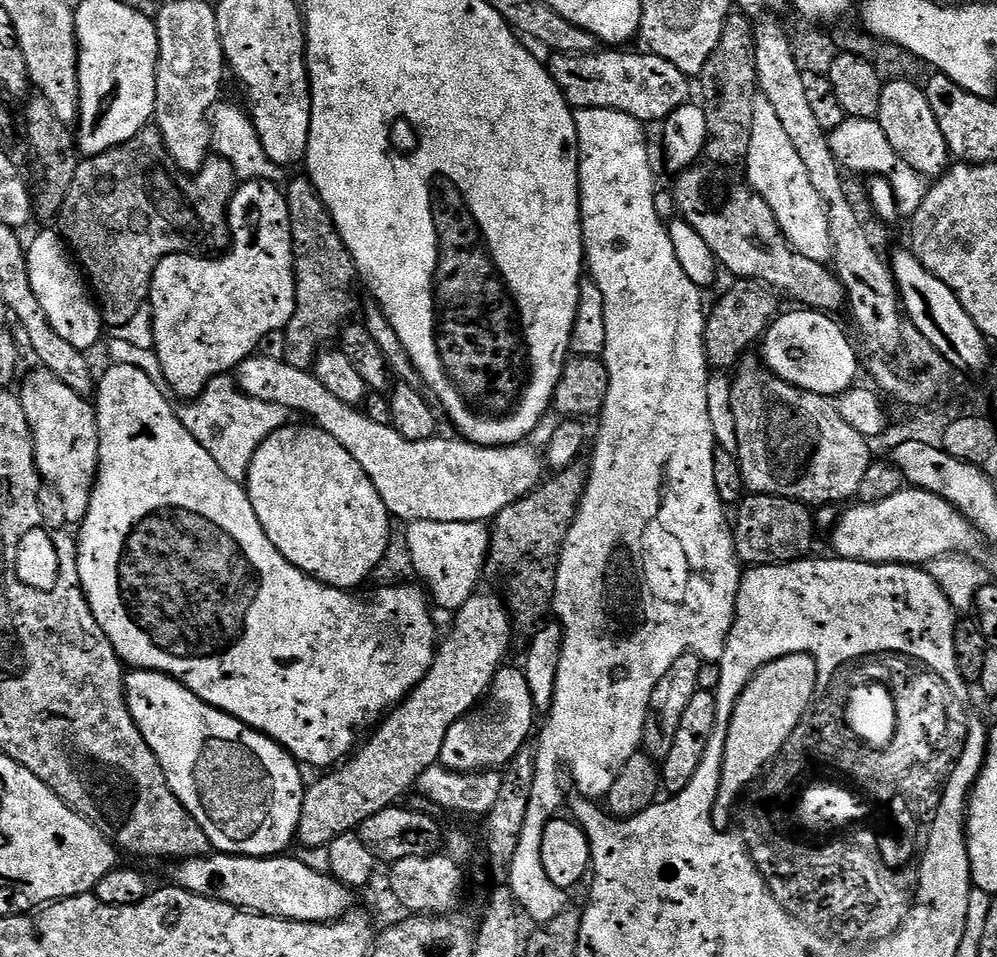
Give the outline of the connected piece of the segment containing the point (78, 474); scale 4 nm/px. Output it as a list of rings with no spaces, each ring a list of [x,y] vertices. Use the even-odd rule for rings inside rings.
[[[39,371],[32,372],[25,378],[24,385],[18,388],[18,395],[32,431],[36,469],[40,472],[41,481],[58,492],[66,509],[68,524],[76,526],[83,521],[85,513],[88,512],[92,488],[96,485],[96,472],[100,469],[100,431],[96,425],[96,410],[91,399],[70,390],[70,386],[66,386],[66,382],[62,382],[52,372]]]

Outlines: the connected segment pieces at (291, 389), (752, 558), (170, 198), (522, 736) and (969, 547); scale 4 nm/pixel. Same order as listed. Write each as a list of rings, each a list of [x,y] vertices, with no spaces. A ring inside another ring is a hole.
[[[253,354],[241,362],[234,370],[234,383],[241,392],[250,398],[258,398],[262,402],[277,404],[287,408],[289,413],[301,412],[309,416],[311,423],[317,428],[326,430],[330,438],[342,442],[346,450],[366,470],[370,482],[378,490],[384,505],[389,513],[403,522],[421,520],[422,522],[491,522],[496,515],[514,501],[527,496],[533,488],[541,483],[546,472],[546,464],[541,453],[531,448],[531,443],[521,442],[509,444],[502,448],[486,448],[482,444],[471,444],[463,438],[456,440],[443,440],[440,434],[431,440],[407,440],[398,434],[398,430],[391,424],[379,424],[357,410],[353,405],[342,402],[342,398],[334,398],[322,382],[307,368],[299,368],[289,364],[283,358],[275,360],[272,356]]]
[[[749,493],[745,495],[734,514],[733,539],[736,541],[736,555],[744,566],[759,566],[761,564],[795,564],[809,555],[812,548],[812,538],[816,533],[816,525],[811,509],[802,503],[786,499],[784,496],[762,495]]]
[[[155,126],[144,128],[134,134],[134,138],[109,152],[81,159],[58,217],[58,231],[82,265],[87,283],[98,301],[100,319],[107,327],[109,324],[112,330],[119,330],[138,314],[152,289],[156,263],[164,256],[223,254],[228,251],[228,203],[237,187],[236,171],[230,162],[218,155],[205,160],[195,174],[177,168],[166,150],[160,129]]]
[[[501,667],[492,679],[490,699],[487,703],[469,712],[458,722],[454,722],[450,730],[446,730],[446,742],[442,742],[439,763],[450,771],[503,769],[516,757],[518,750],[529,743],[528,735],[532,732],[532,712],[534,713],[530,686],[524,676],[523,667],[508,667]]]
[[[901,487],[900,491],[890,494],[890,498],[882,498],[882,502],[873,504],[853,503],[839,513],[836,527],[830,532],[832,548],[841,560],[857,560],[863,564],[914,564],[925,566],[931,560],[953,554],[976,554],[981,537],[965,516],[950,502],[940,496],[921,488]]]

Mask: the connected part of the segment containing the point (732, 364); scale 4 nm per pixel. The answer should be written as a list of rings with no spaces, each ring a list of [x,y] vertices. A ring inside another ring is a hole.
[[[758,280],[731,281],[733,284],[720,296],[716,305],[711,305],[704,322],[704,352],[708,355],[708,363],[713,369],[735,369],[739,365],[744,352],[752,343],[759,341],[768,331],[769,324],[776,319],[777,293],[767,284]],[[744,352],[744,353],[743,353]]]

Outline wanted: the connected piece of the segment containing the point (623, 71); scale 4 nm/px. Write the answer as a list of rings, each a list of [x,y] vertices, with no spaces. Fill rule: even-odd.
[[[597,50],[581,56],[556,54],[551,57],[552,61],[547,61],[546,67],[573,109],[613,108],[622,114],[630,114],[635,120],[641,122],[649,122],[648,120],[663,122],[667,120],[674,110],[681,108],[689,99],[689,77],[684,76],[682,70],[678,70],[678,66],[674,66],[674,62],[666,62],[666,58],[653,56],[647,50],[641,50],[641,52],[624,51],[628,50]]]

